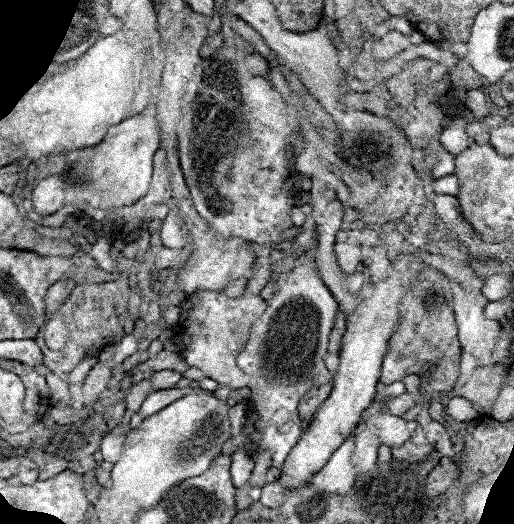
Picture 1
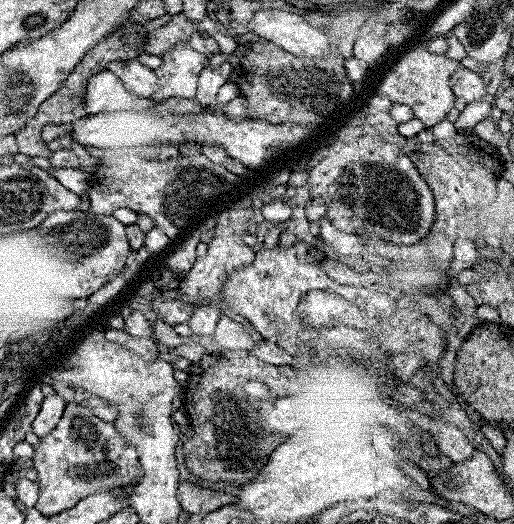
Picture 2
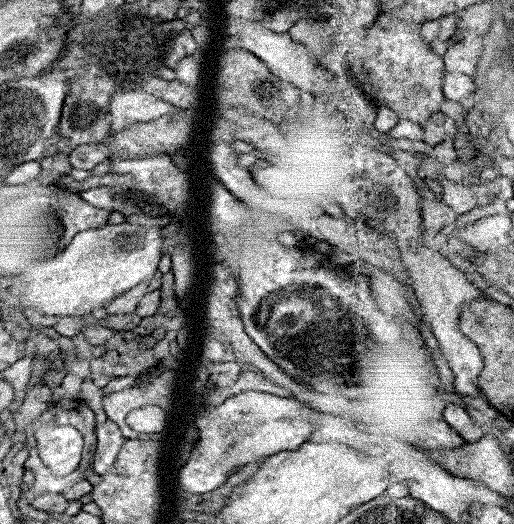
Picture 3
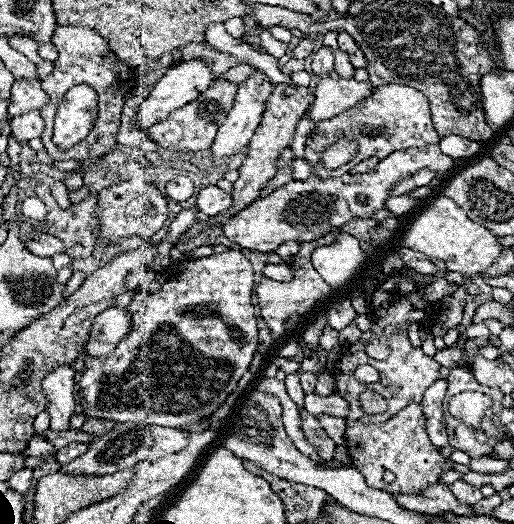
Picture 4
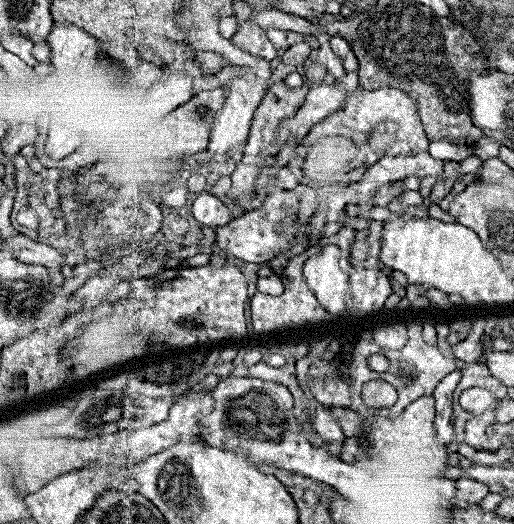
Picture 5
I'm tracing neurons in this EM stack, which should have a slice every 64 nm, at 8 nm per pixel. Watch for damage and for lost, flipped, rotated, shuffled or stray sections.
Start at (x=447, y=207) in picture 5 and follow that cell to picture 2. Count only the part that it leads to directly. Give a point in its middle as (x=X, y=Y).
(x=12, y=197)

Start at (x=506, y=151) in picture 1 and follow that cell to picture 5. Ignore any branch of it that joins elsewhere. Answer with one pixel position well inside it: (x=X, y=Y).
(x=12, y=143)

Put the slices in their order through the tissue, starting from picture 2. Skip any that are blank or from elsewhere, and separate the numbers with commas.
2, 1, 3, 4, 5

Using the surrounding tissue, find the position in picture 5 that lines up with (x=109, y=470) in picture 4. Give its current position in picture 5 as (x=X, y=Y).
(x=89, y=435)

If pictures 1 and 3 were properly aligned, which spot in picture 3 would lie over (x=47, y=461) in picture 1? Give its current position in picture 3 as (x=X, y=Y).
(x=19, y=377)

